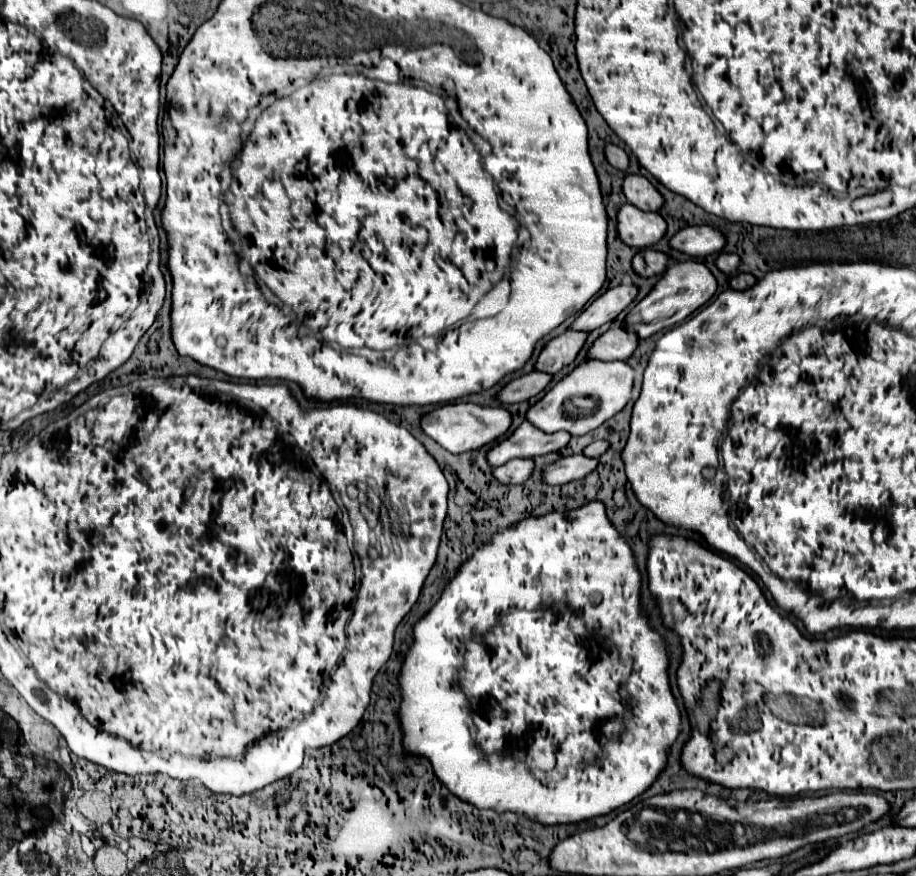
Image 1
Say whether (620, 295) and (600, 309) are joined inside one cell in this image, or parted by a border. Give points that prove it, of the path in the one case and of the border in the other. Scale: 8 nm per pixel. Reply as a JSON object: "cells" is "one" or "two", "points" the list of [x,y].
{"cells":"one","points":[[610,300]]}

